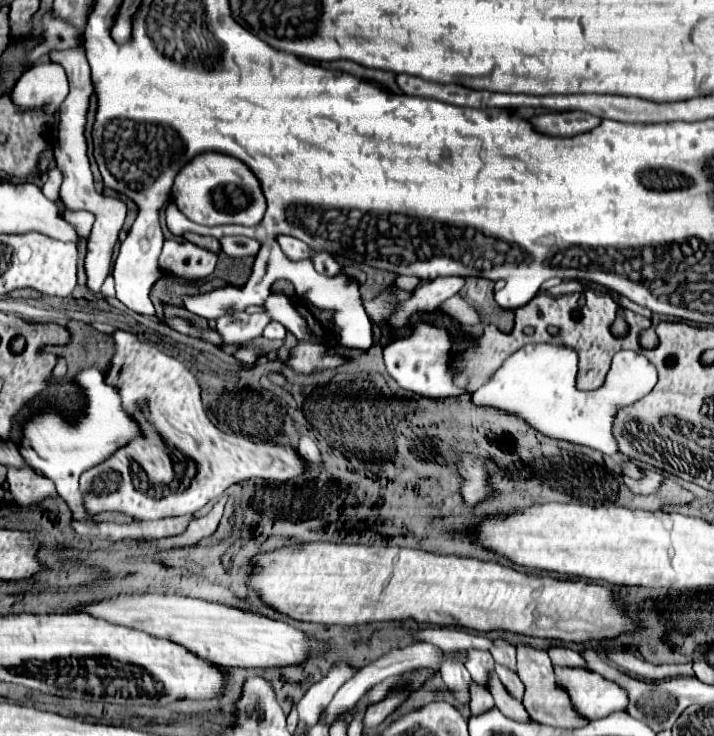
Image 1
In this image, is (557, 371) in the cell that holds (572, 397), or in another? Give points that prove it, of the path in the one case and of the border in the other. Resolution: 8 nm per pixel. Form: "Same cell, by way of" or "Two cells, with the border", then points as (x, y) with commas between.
Same cell, by way of (559, 384)

